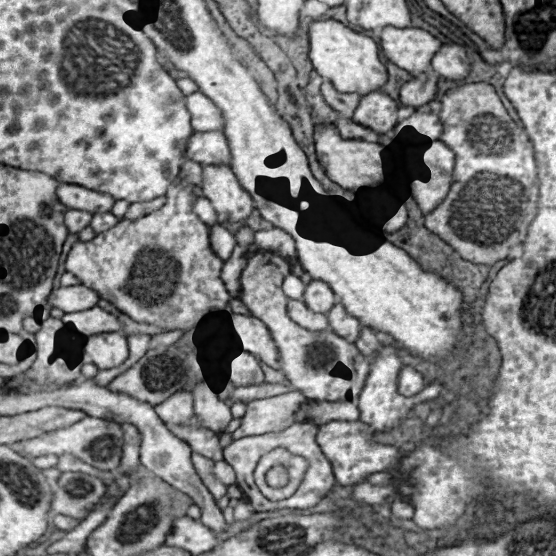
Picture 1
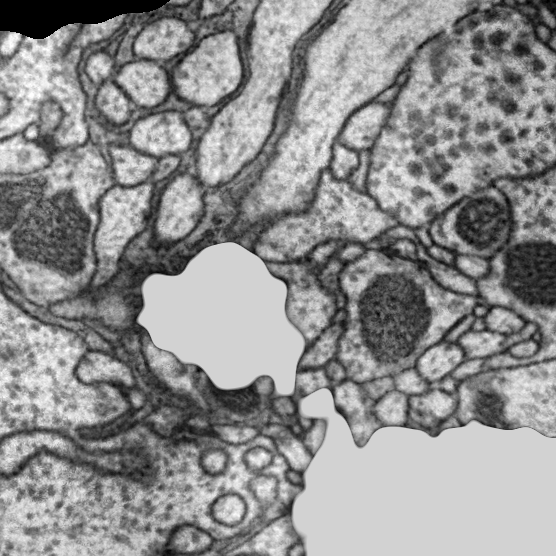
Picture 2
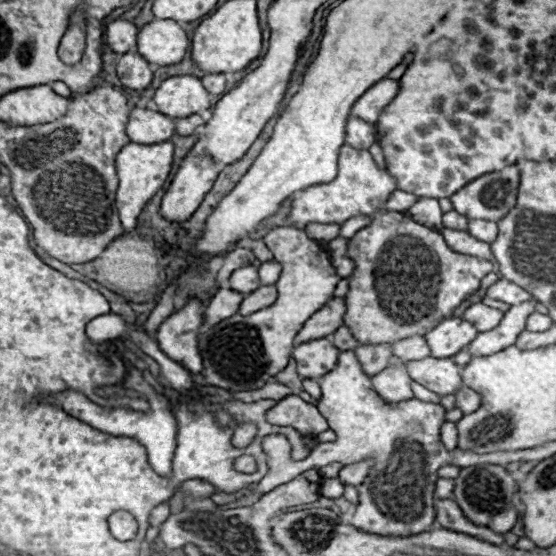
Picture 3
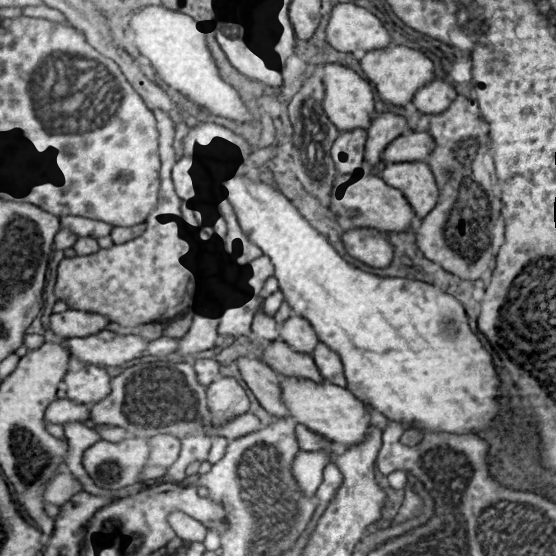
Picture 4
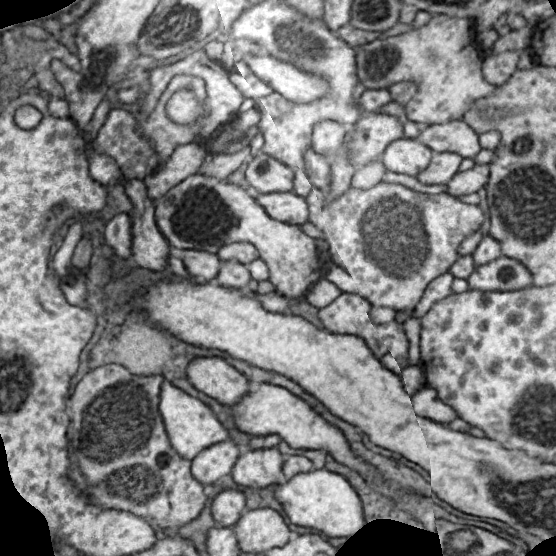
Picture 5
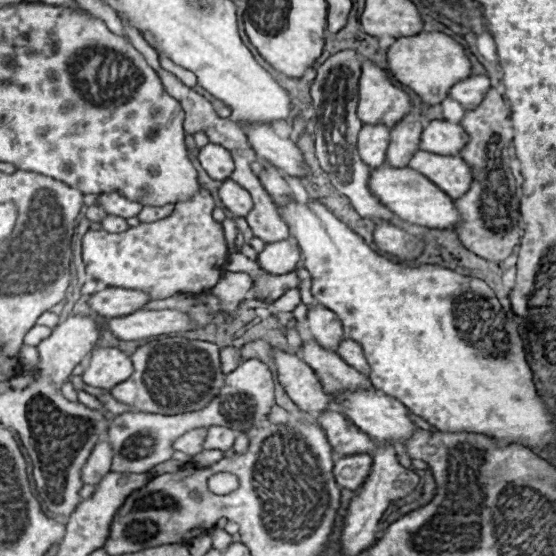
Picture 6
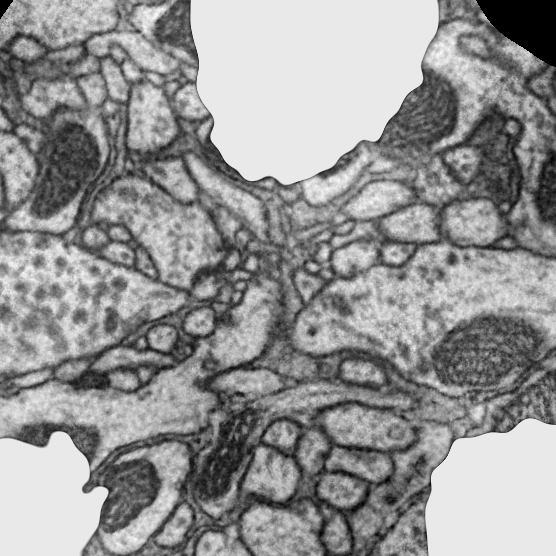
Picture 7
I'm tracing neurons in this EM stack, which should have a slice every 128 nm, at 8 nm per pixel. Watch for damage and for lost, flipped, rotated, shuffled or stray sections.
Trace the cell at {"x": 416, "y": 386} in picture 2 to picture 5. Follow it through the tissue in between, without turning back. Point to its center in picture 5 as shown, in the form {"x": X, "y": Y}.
{"x": 366, "y": 177}

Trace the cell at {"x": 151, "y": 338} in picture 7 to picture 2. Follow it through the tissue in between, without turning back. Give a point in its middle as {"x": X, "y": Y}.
{"x": 345, "y": 161}

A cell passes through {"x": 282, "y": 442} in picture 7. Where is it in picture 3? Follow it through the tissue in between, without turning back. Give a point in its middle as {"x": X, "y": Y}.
{"x": 182, "y": 95}

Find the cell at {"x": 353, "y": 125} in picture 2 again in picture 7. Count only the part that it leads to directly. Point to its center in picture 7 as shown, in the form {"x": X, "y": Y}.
{"x": 242, "y": 380}

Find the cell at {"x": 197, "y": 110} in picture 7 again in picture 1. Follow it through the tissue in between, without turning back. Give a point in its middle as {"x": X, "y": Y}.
{"x": 107, "y": 350}

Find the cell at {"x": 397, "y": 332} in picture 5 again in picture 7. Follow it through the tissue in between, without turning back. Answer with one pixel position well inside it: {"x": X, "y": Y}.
{"x": 201, "y": 320}

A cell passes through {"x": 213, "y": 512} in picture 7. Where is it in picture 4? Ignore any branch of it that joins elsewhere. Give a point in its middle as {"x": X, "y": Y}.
{"x": 313, "y": 135}

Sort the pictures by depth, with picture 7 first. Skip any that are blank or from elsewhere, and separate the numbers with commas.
7, 6, 4, 1, 5, 3, 2

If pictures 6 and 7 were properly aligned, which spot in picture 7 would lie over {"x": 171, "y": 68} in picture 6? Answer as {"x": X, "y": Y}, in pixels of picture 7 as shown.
{"x": 70, "y": 388}

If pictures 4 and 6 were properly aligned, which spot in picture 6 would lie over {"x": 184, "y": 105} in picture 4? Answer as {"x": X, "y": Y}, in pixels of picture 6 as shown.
{"x": 211, "y": 85}

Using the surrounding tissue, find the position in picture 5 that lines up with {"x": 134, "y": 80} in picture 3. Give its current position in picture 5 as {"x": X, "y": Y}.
{"x": 228, "y": 508}

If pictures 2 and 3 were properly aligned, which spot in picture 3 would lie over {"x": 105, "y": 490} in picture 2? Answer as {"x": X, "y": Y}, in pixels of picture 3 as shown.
{"x": 116, "y": 446}

